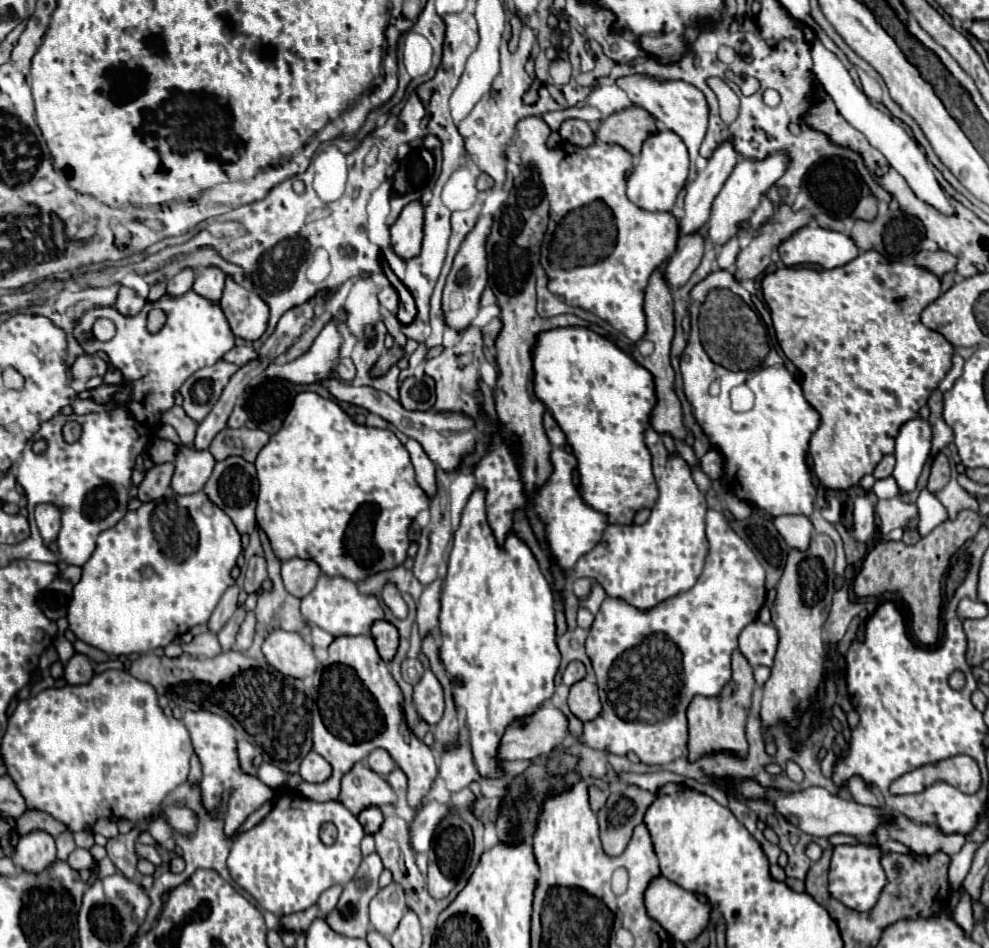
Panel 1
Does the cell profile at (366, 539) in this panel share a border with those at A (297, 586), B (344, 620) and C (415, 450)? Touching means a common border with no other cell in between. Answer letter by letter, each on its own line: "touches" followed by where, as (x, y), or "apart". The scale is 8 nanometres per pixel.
A: touches (306, 559)
B: touches (339, 576)
C: touches (414, 473)

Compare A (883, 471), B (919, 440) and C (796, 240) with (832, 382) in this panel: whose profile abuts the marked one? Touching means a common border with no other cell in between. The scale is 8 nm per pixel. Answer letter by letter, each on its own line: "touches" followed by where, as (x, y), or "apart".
A: touches (880, 460)
B: touches (903, 424)
C: touches (843, 264)

